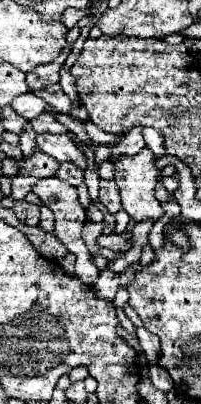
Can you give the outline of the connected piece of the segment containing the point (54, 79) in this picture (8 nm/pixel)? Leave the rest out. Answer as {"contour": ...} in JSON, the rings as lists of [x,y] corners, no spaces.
{"contour":[[[67,44],[51,64],[41,64],[35,70],[27,72],[29,90],[41,90],[41,88],[47,88],[51,84],[57,84],[59,82],[59,70],[63,68],[65,58],[69,56],[69,52],[71,52],[71,48]]]}

